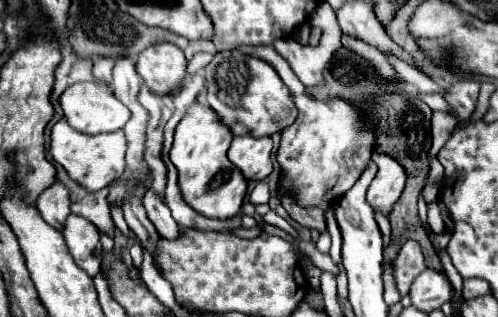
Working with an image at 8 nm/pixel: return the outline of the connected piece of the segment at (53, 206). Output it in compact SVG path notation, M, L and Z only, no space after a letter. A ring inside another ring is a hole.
M59 178L41 192L41 196L37 198L37 208L41 212L41 216L53 224L57 230L63 230L67 216L71 214L71 200L69 200L69 188L59 182Z

